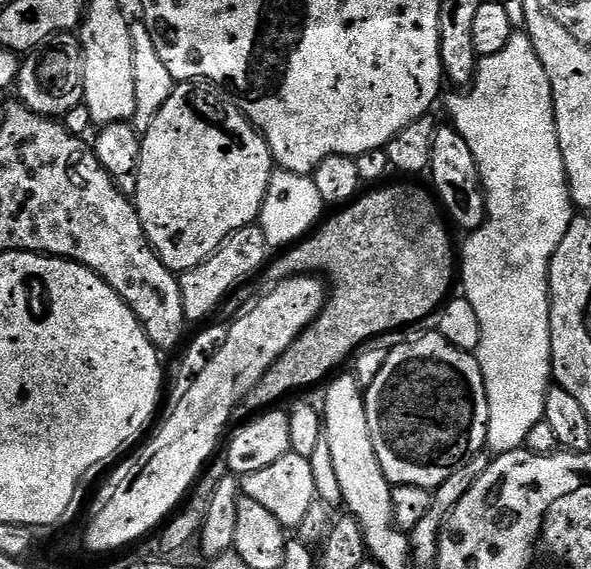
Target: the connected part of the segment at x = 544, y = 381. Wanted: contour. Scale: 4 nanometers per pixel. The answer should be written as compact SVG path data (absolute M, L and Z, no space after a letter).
M514 33L507 46L499 49L499 53L491 53L491 57L481 59L477 64L477 74L473 77L471 89L465 96L453 95L446 101L449 110L448 122L467 141L467 146L475 157L477 172L481 175L481 189L485 193L485 223L477 231L468 232L464 236L465 244L459 247L459 287L463 290L463 297L471 301L475 314L479 316L479 329L483 329L483 337L479 341L475 358L479 369L483 373L483 385L487 393L487 413L489 414L489 432L487 433L487 447L497 455L506 455L509 451L524 448L527 433L535 429L535 425L543 422L545 417L545 398L551 386L553 374L553 358L551 357L551 325L549 324L549 266L555 249L559 249L559 241L567 233L571 221L575 218L573 198L569 195L569 178L563 165L563 153L559 149L559 137L555 125L553 112L553 94L551 81L547 77L547 69L543 69L543 61L539 61L539 53L535 53L535 45L529 40L528 34Z

